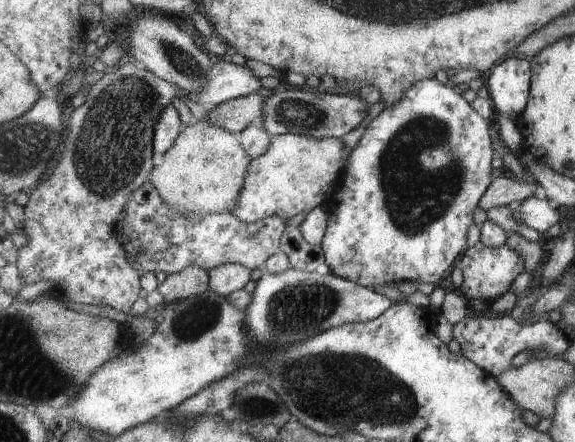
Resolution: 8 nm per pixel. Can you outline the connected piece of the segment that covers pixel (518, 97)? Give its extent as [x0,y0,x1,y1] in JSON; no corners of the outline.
[485,54,533,116]

